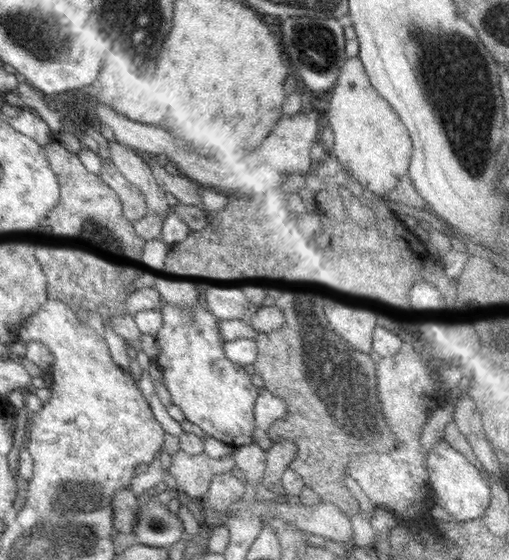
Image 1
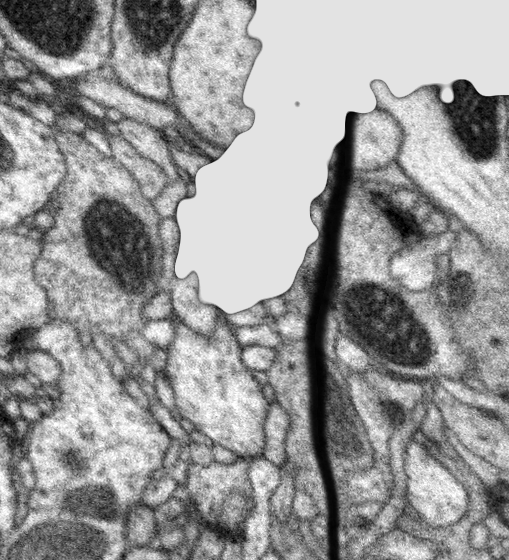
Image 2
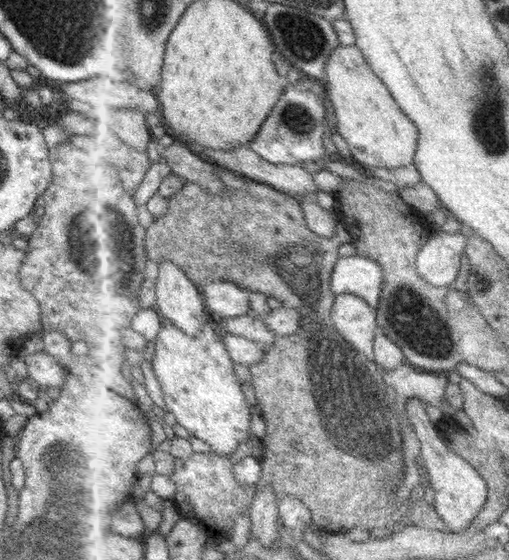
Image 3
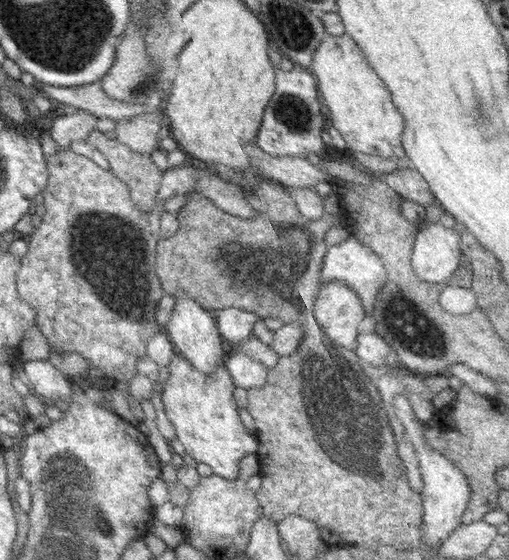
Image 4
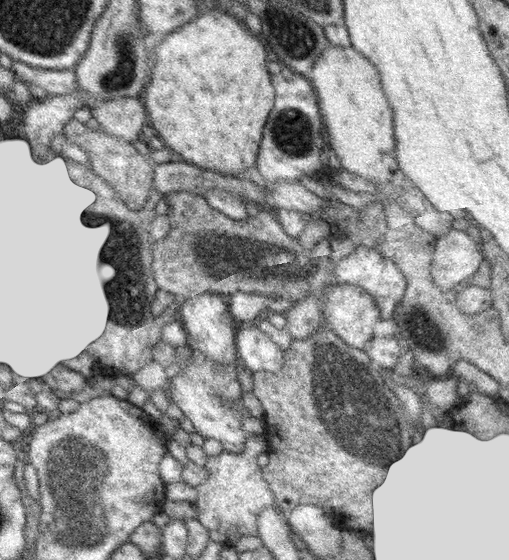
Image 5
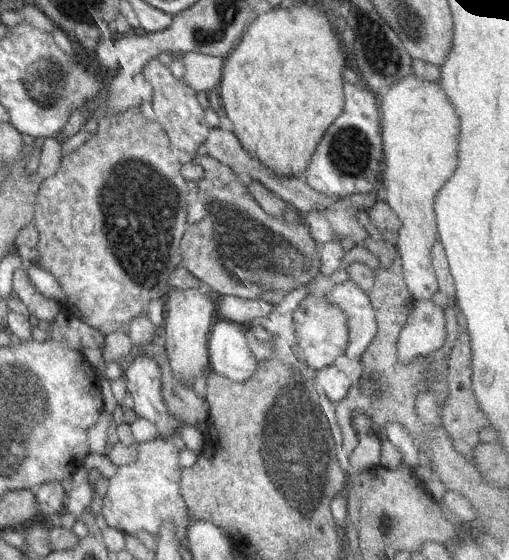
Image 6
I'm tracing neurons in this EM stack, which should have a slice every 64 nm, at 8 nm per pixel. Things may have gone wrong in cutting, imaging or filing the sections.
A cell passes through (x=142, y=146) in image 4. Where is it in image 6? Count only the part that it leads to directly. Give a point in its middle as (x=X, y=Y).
(x=203, y=73)

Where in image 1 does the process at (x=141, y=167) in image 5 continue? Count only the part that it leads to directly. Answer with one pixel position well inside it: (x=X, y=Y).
(x=134, y=206)

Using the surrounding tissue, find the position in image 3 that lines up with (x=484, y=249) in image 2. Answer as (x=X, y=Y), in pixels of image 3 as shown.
(x=497, y=246)

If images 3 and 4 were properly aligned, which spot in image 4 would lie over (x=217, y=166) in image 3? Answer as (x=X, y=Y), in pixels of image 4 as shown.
(x=231, y=180)

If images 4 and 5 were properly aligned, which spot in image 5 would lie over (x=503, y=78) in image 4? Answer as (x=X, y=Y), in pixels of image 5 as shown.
(x=500, y=103)

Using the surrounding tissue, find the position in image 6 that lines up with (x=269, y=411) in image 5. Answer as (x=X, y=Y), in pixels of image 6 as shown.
(x=213, y=414)

